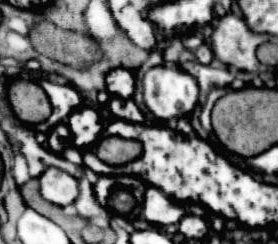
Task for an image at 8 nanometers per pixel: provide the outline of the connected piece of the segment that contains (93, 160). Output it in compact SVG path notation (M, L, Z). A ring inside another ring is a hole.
M84 150L82 152L83 165L93 170L98 175L121 175L127 174L127 166L111 166L101 161L94 151Z

